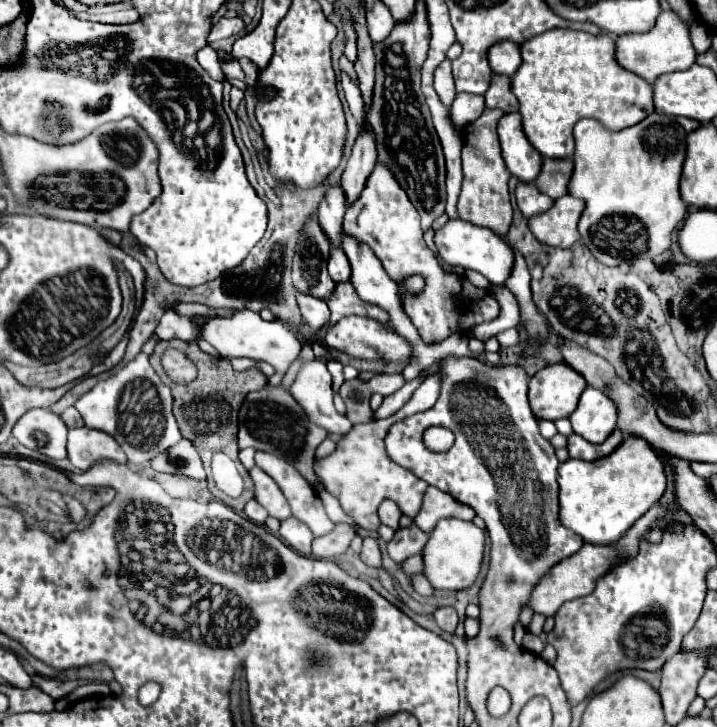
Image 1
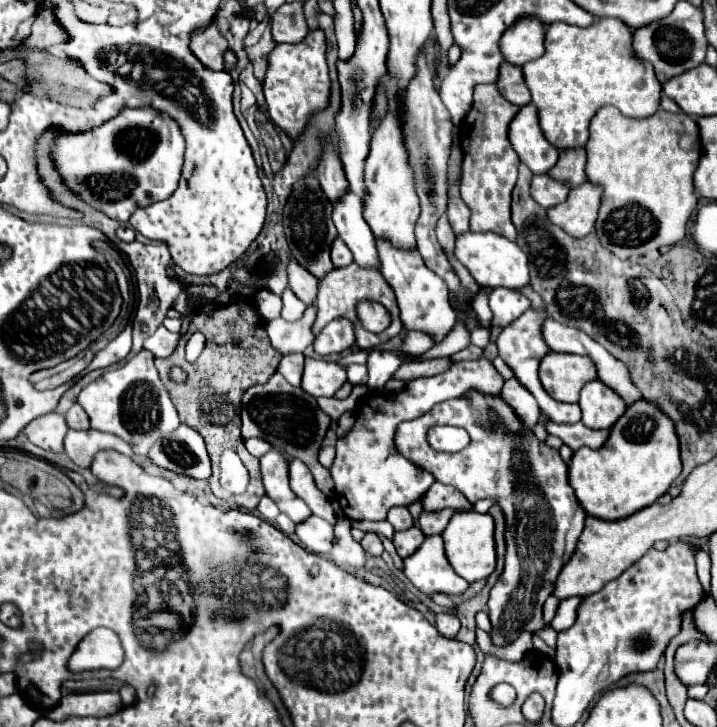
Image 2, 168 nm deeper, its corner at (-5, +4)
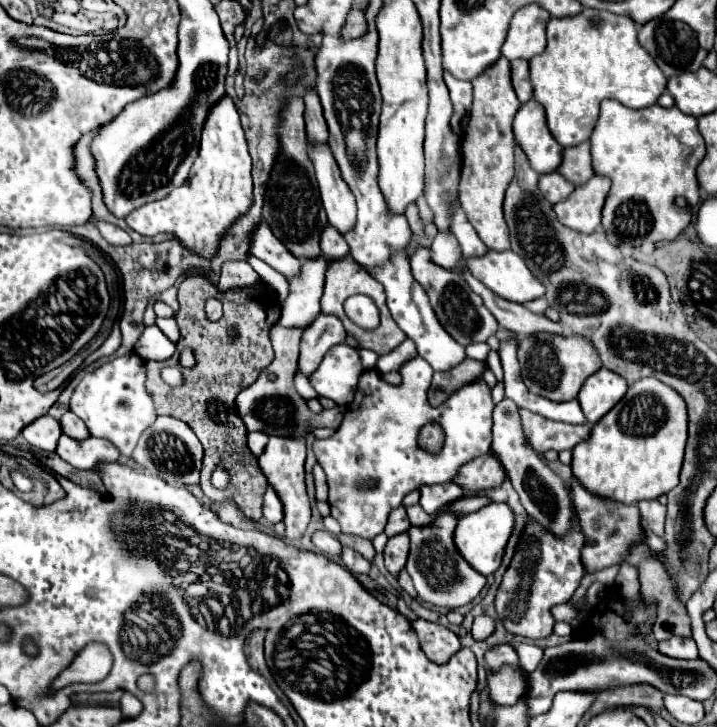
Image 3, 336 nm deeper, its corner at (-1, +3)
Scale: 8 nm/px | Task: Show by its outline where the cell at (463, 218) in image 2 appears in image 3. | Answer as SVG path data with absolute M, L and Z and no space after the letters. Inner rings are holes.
M439 231L431 243L431 259L445 269L455 269L459 265L459 255L461 245L457 237L447 235L447 231Z

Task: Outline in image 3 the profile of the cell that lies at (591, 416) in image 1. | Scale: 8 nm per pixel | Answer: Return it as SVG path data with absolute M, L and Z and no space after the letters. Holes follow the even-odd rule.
M599 369L593 373L579 391L579 403L583 409L585 419L593 425L597 423L607 411L611 411L625 395L627 383L609 369Z

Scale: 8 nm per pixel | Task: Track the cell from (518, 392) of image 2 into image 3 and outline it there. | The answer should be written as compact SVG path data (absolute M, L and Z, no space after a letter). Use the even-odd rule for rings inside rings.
M503 399L493 409L493 445L491 451L505 465L507 477L511 479L515 491L521 497L525 511L545 525L555 535L565 535L571 527L571 499L563 481L549 469L541 455L535 455L531 447L527 447L527 439L523 439L523 423L519 419L519 407L511 399Z

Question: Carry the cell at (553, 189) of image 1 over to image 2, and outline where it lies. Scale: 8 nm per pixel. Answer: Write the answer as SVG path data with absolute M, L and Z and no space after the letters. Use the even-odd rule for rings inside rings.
M585 148L563 150L559 154L559 162L549 170L549 176L559 182L567 182L571 188L581 186L583 182L587 182L585 162L587 162Z

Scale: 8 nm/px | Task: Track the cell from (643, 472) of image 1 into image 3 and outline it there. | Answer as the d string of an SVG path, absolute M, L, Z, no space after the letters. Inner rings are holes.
M639 379L599 423L591 427L591 437L573 449L571 471L573 477L601 499L615 503L639 503L643 499L657 499L679 483L679 471L683 463L683 451L687 441L687 411L685 401L671 387L657 379Z

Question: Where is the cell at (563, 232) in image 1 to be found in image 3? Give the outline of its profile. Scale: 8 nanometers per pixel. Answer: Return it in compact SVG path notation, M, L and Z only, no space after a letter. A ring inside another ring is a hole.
M599 175L591 177L583 187L575 187L565 201L553 205L559 223L579 233L593 233L601 225L601 209L609 187L611 181Z

